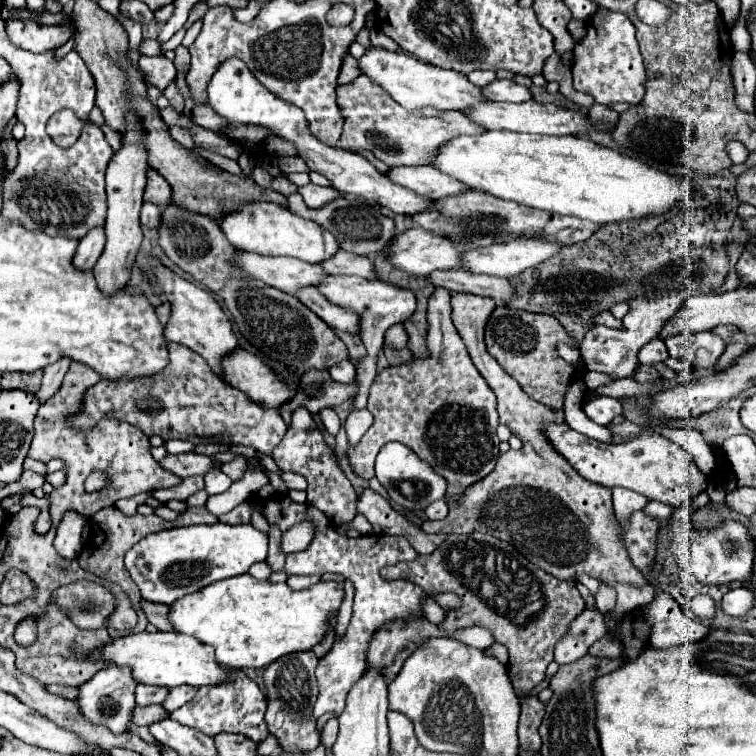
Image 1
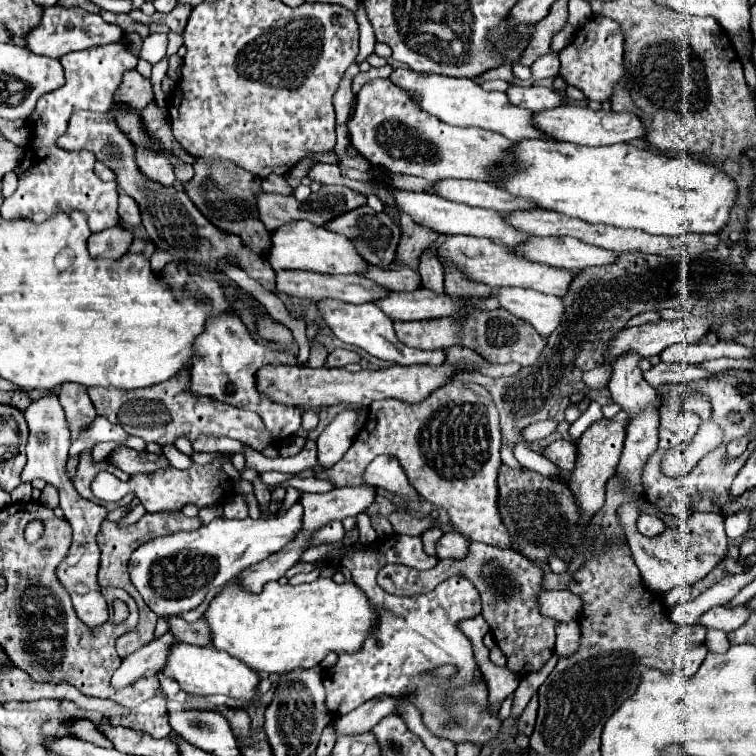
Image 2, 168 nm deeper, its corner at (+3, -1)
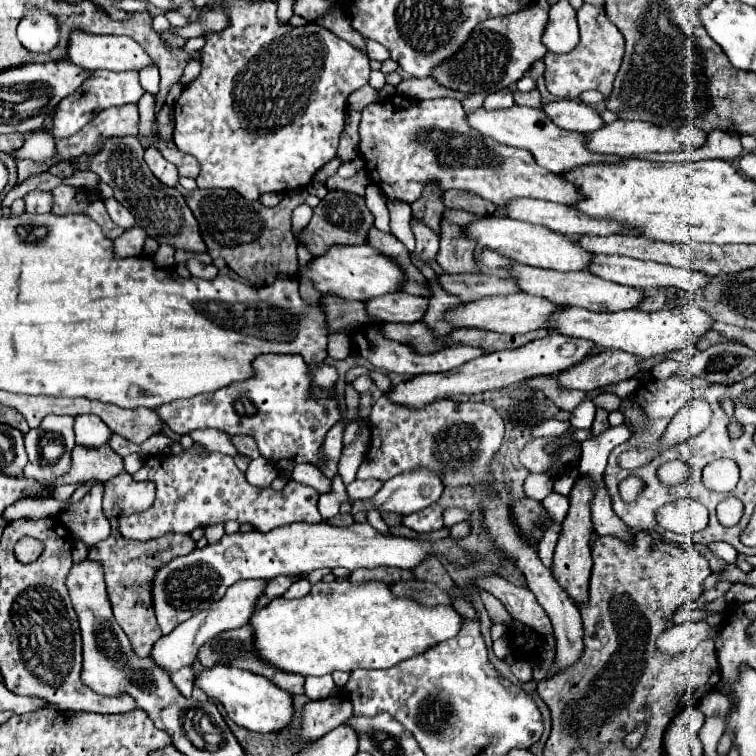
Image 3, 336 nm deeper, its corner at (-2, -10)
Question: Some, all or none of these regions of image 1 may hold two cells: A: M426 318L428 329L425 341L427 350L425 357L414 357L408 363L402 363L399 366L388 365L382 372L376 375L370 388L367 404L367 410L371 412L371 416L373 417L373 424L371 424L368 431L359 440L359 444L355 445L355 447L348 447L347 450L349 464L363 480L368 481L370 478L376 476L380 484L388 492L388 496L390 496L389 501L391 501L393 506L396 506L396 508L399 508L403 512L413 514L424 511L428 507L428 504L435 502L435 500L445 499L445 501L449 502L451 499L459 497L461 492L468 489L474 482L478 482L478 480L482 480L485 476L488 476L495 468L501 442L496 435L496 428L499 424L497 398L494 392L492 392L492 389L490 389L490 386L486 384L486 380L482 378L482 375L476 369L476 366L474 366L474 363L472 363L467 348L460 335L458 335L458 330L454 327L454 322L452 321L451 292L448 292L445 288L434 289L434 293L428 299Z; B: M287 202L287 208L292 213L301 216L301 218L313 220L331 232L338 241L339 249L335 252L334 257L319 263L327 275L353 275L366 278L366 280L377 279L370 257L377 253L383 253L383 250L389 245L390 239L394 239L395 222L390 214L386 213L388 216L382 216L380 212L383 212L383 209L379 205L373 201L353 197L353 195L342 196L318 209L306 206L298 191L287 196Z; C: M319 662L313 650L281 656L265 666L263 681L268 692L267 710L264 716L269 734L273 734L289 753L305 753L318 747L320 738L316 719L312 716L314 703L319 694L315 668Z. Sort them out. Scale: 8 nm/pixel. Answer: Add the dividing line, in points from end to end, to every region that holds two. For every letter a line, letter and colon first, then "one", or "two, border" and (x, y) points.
A: two, border (375, 475), (377, 452), (387, 442), (395, 440), (404, 443), (445, 479), (445, 498)
B: two, border (339, 249), (355, 253), (370, 256)
C: one

